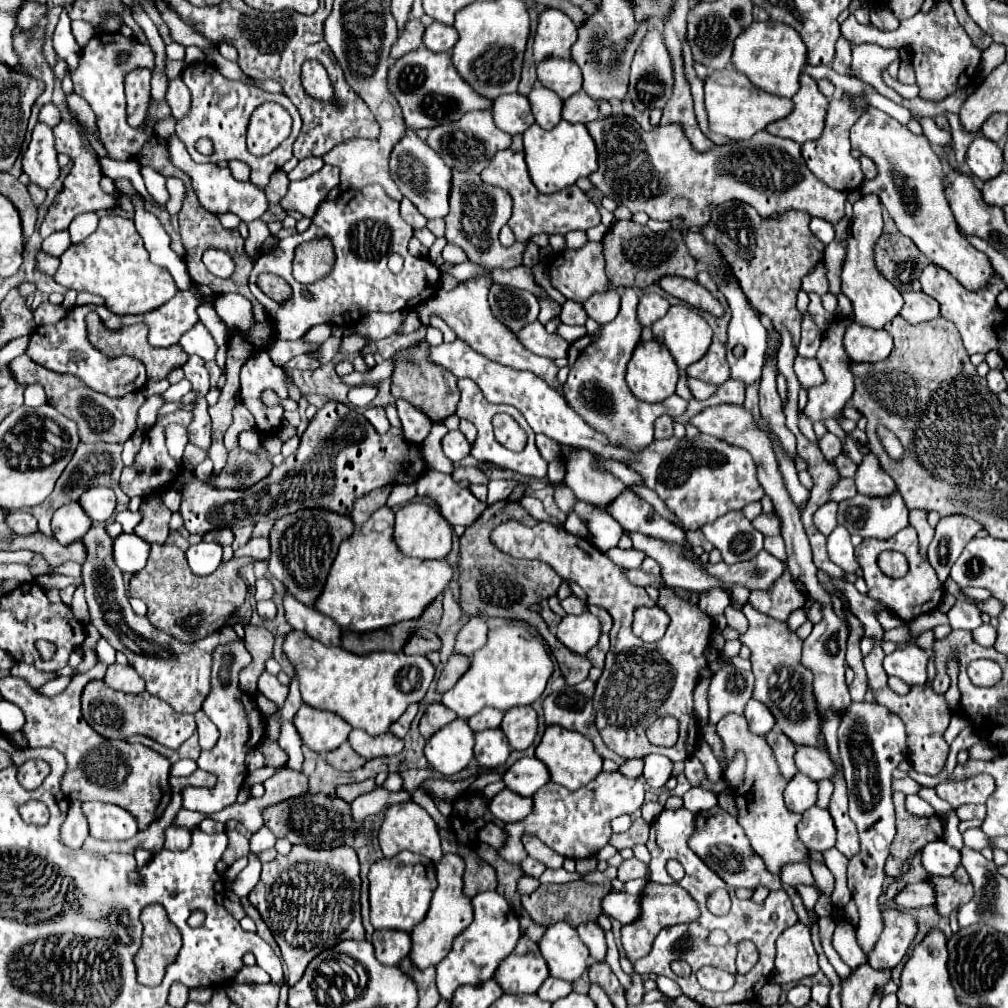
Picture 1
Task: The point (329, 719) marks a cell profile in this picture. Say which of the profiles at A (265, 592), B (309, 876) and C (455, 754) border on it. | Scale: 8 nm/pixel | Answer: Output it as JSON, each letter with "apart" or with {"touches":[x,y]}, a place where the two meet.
{"A":"apart","B":"apart","C":"apart"}

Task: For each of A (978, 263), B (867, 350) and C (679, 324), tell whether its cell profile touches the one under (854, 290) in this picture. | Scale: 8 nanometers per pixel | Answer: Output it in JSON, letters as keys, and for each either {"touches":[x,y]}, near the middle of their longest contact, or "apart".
{"A":{"touches":[876,197]},"B":{"touches":[867,325]},"C":"apart"}

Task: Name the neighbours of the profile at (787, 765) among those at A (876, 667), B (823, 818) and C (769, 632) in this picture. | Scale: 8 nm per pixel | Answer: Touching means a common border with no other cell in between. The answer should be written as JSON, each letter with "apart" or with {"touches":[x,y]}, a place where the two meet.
{"A":"apart","B":"apart","C":{"touches":[786,735]}}

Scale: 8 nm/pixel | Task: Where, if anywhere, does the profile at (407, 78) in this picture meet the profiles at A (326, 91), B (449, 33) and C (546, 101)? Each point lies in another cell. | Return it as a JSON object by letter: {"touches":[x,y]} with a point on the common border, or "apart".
{"A":"apart","B":{"touches":[435,51]},"C":"apart"}

